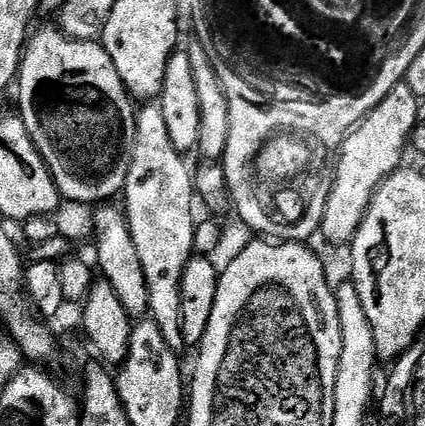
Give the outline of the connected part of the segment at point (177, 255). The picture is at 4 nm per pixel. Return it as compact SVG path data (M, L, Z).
M153 104L142 106L145 107L142 110L140 107L135 114L135 133L131 138L129 171L127 172L127 180L123 191L123 199L125 198L123 213L129 219L131 240L135 240L135 252L139 254L139 264L143 268L143 276L147 280L147 292L149 293L148 317L161 329L165 341L170 346L177 348L180 347L181 342L181 314L183 315L181 281L183 280L183 272L195 250L193 174L191 173L191 166L189 170L188 164L184 162L186 159L183 154L172 146L160 109Z

